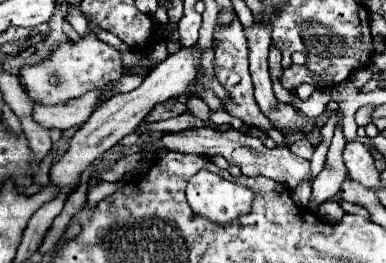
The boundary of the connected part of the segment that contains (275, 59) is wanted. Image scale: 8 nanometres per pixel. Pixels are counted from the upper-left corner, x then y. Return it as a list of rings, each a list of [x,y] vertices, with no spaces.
[[[273,45],[269,49],[269,71],[273,79],[281,79],[281,51],[277,51]]]

